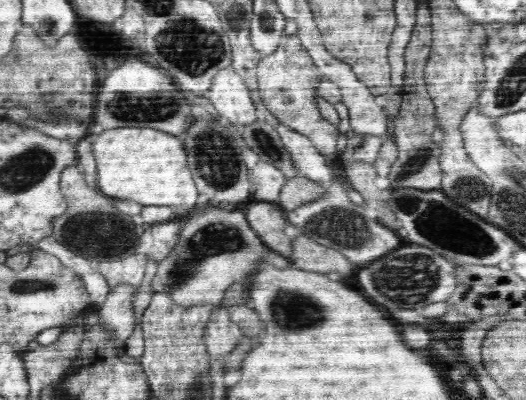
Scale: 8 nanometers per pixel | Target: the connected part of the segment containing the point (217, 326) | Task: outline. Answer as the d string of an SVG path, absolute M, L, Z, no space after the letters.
M221 308L207 323L203 339L210 357L217 360L230 354L238 346L243 336L240 327L231 321L227 308Z

